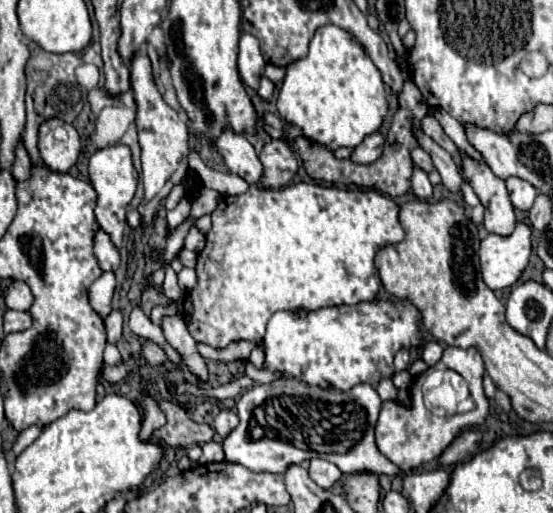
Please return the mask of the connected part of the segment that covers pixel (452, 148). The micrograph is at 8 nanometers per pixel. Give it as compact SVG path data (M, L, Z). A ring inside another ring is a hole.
M426 114L426 116L420 120L420 128L422 128L422 132L424 132L426 136L430 136L436 144L440 144L444 150L448 150L448 152L452 154L452 158L456 160L458 168L460 168L460 152L458 152L456 144L444 134L442 126L438 124L438 120L436 120L432 114Z

